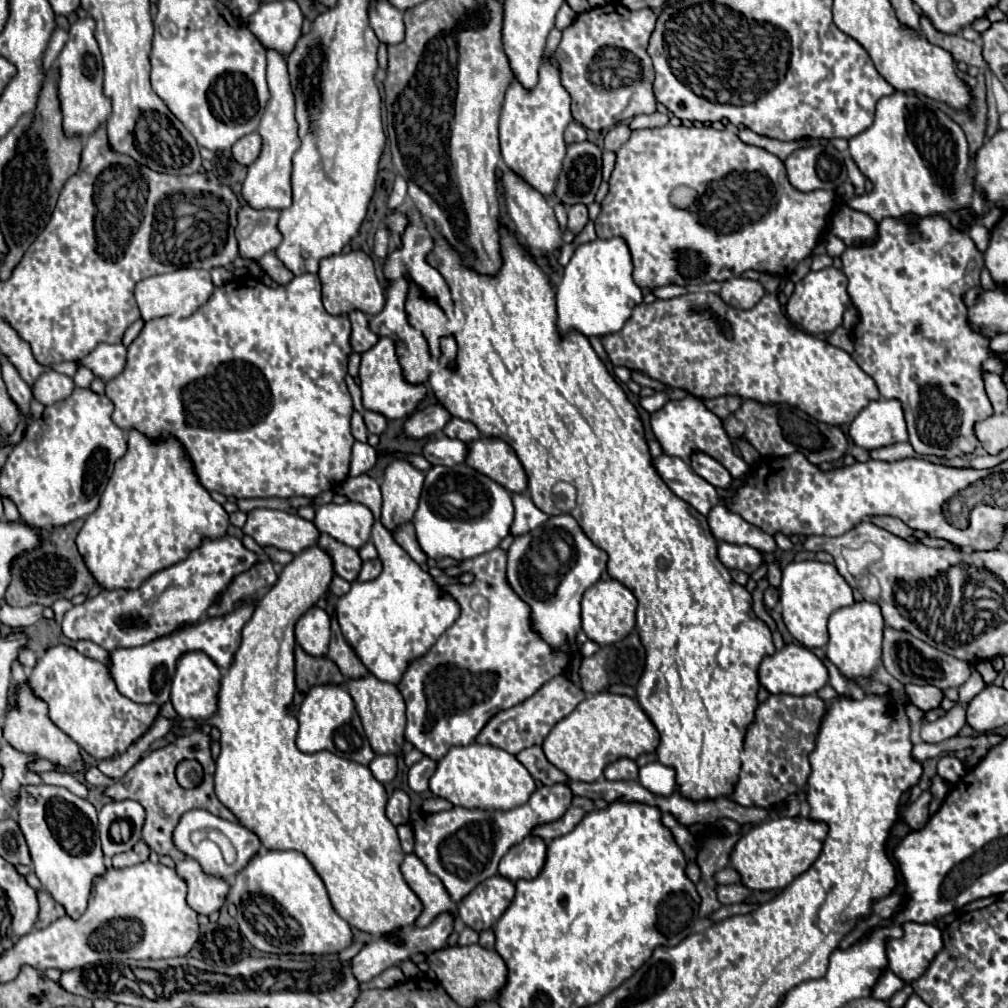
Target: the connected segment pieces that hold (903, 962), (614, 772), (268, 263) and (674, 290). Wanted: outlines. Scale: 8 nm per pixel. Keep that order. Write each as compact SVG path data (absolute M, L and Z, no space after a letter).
M905 922L901 938L887 938L887 966L903 980L913 982L929 968L935 954L943 948L941 930L935 924L919 924L919 922Z
M621 758L605 768L605 778L607 780L637 780L637 764L629 758Z
M267 252L261 260L259 260L259 266L277 282L277 284L287 284L293 274L285 268L285 264L275 256L275 252Z
M669 284L669 286L659 286L659 288L651 288L649 290L653 296L657 298L675 298L675 296L681 296L681 294L686 294L686 288L681 288L681 286L675 286L675 284Z

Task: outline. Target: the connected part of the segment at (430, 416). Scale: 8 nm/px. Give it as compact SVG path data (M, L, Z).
M439 404L427 406L405 420L403 434L411 440L419 440L419 438L437 434L443 430L443 426L447 424L449 418L451 418L451 414L443 406L439 406Z

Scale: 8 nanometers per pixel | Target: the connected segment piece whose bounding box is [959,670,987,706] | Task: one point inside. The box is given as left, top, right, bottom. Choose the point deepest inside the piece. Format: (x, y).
(975, 684)

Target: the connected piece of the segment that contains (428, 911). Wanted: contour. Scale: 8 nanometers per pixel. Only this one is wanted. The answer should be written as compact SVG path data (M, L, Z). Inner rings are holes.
M413 852L405 854L405 860L401 864L401 874L403 874L405 882L411 886L411 890L423 902L423 914L417 920L419 928L429 926L433 922L433 918L441 912L457 912L457 908L451 902L441 880L437 876L429 874L427 866Z

